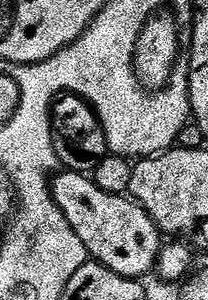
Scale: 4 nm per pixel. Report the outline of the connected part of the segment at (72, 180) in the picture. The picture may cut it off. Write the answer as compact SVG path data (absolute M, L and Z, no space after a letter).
M60 174L51 182L53 202L59 204L63 216L67 216L67 224L75 228L75 236L83 240L90 259L124 278L140 279L141 274L152 271L161 254L163 233L148 211L129 196L103 192L92 177Z

